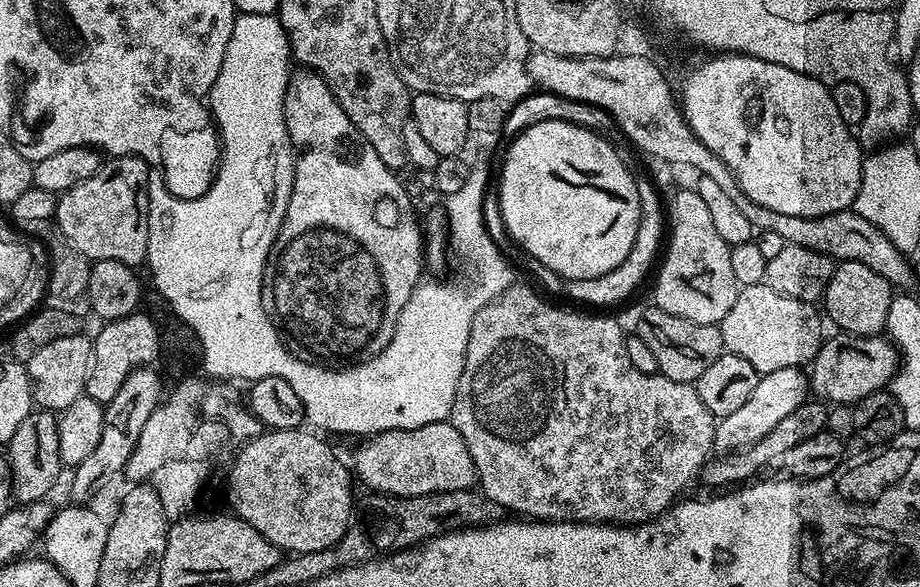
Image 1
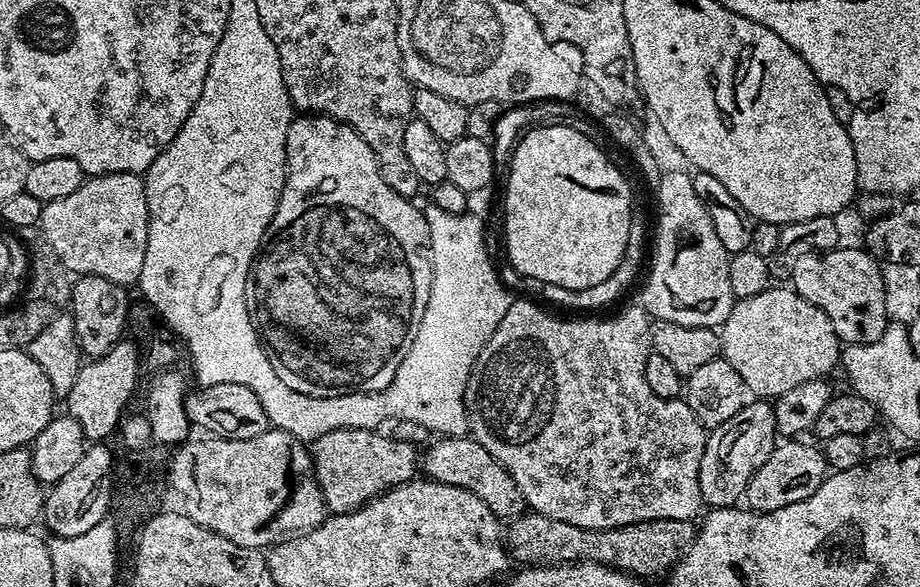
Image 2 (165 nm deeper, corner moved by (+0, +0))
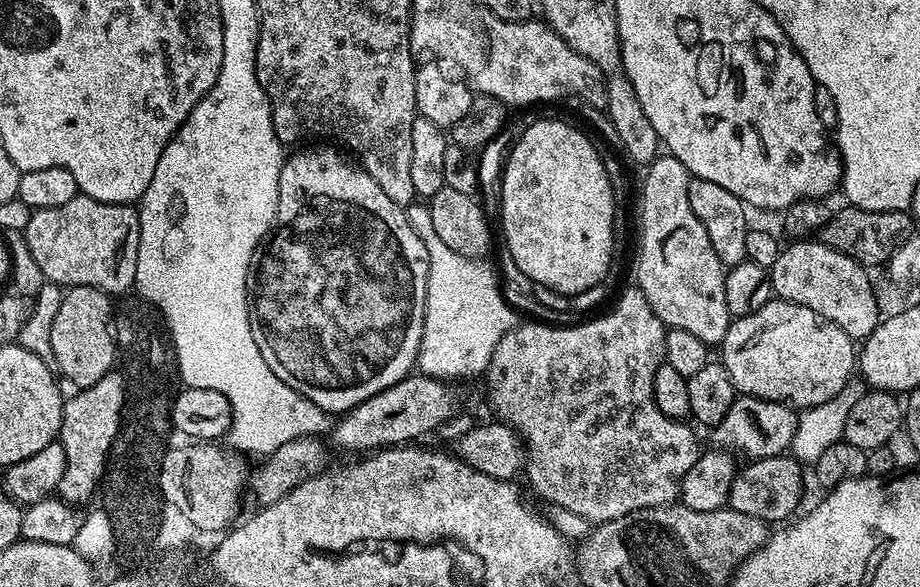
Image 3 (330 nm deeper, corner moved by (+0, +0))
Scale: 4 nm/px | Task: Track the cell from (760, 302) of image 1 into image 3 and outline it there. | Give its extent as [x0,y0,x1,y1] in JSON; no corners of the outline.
[719,298,858,410]

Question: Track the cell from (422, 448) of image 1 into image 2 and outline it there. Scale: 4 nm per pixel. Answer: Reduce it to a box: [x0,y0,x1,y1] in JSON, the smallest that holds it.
[422,436,526,520]

